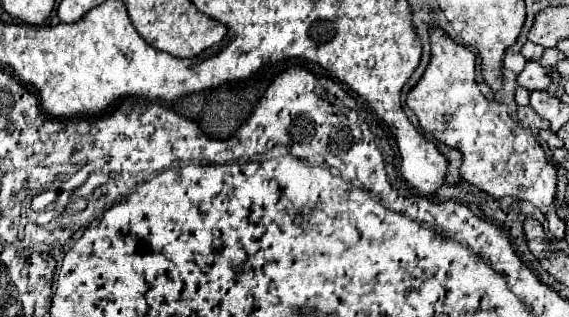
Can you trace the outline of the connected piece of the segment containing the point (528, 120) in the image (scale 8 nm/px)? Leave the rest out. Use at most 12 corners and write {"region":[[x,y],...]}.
{"region":[[528,105],[518,107],[518,119],[524,127],[548,129]]}

